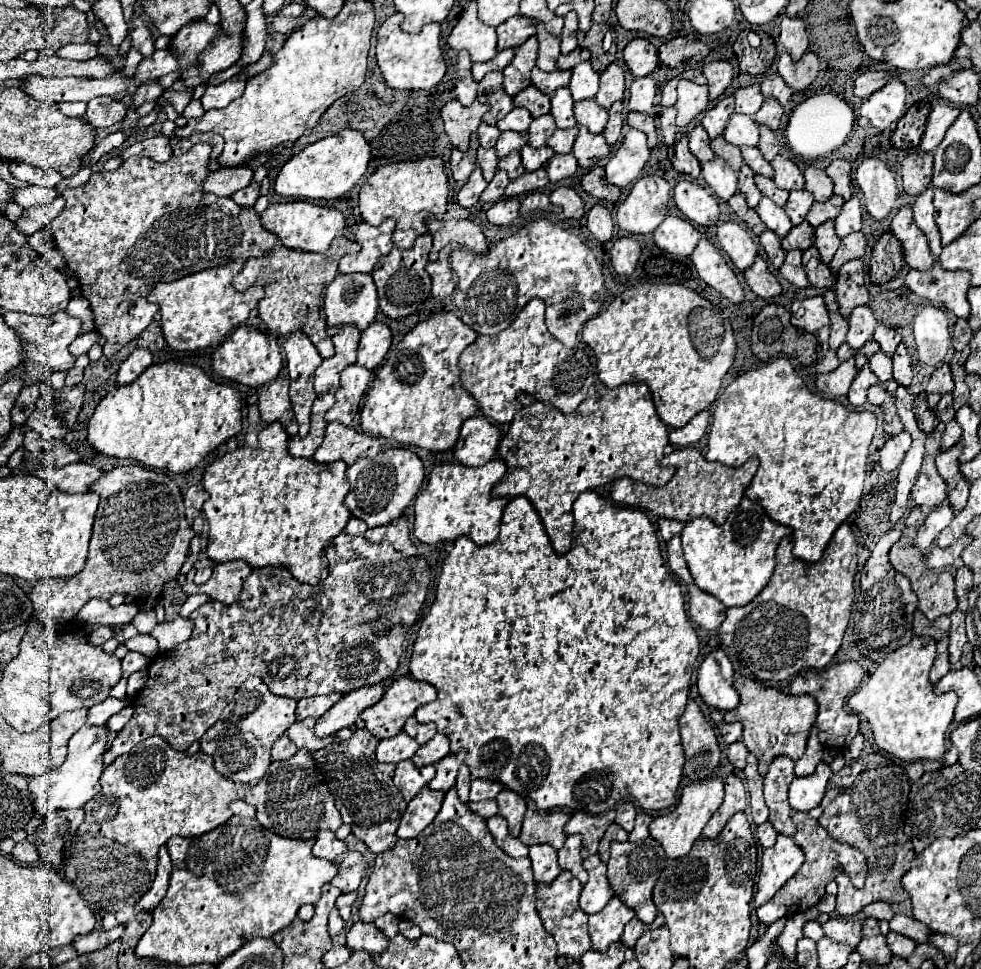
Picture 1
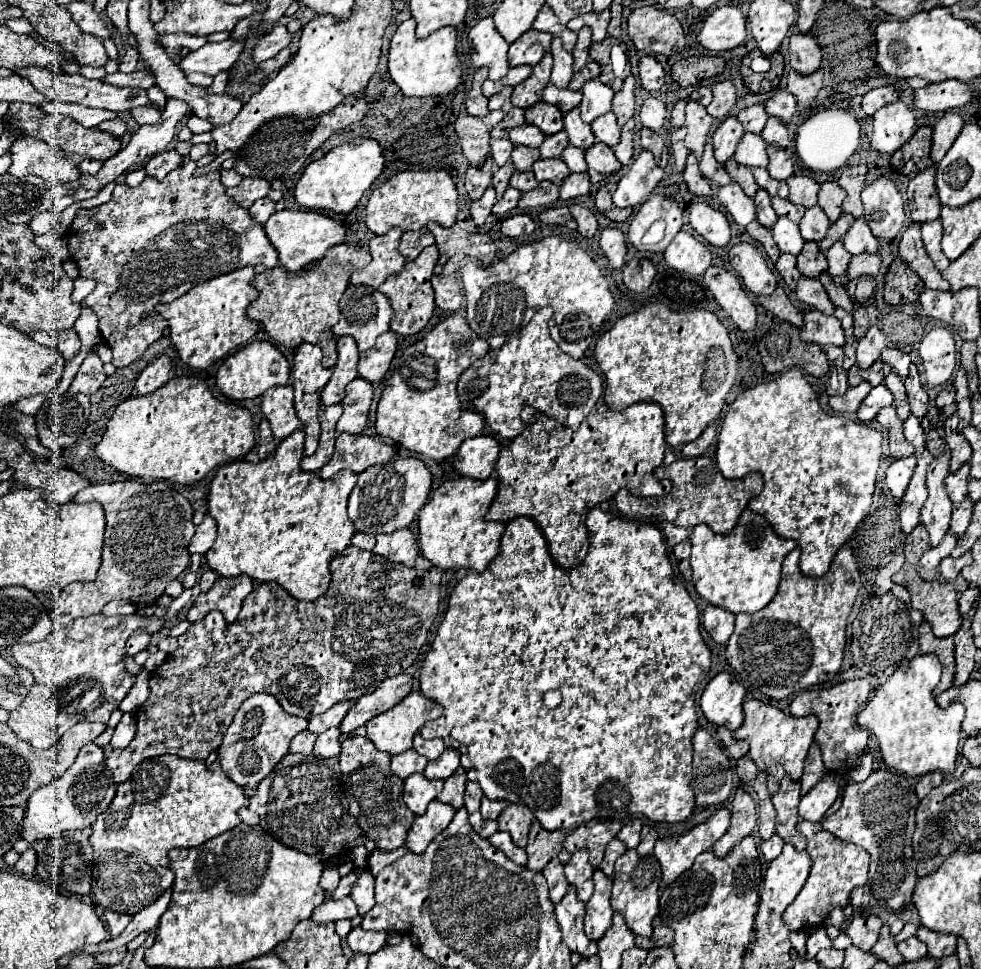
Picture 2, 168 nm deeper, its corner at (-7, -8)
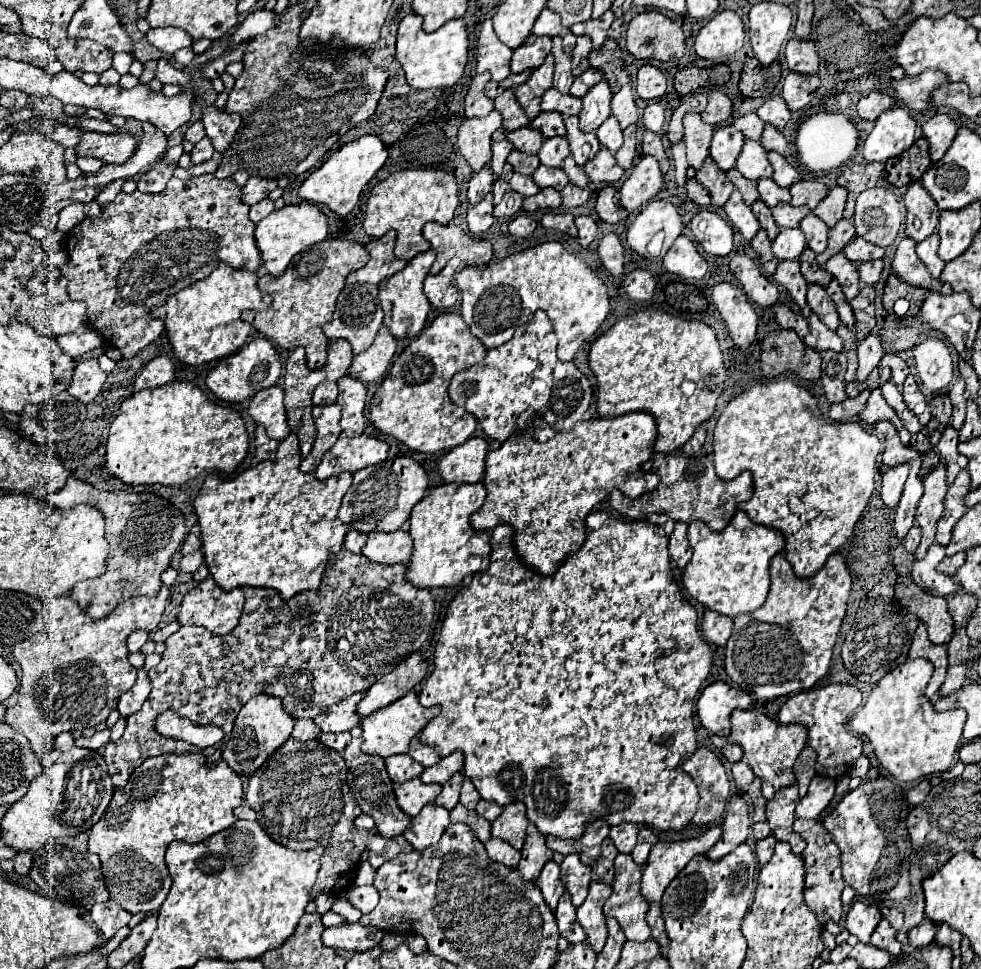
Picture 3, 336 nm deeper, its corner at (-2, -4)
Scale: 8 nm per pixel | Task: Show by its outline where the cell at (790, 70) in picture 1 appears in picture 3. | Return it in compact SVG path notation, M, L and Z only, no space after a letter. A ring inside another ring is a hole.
M787 73L781 89L781 97L787 101L791 111L805 107L811 99L815 89L819 87L819 75L803 75L803 73Z

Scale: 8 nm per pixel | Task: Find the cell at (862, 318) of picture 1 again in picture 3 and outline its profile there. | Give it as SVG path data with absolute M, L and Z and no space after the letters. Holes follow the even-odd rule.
M869 333L863 341L857 343L857 355L859 355L859 367L857 367L857 381L865 381L867 375L879 365L883 357L883 343L875 333Z

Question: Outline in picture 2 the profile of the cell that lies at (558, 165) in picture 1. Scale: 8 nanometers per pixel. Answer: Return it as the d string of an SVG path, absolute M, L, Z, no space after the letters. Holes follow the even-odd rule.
M572 173L568 175L568 179L564 179L562 187L560 187L560 199L568 201L568 199L576 199L590 193L590 177L586 173Z

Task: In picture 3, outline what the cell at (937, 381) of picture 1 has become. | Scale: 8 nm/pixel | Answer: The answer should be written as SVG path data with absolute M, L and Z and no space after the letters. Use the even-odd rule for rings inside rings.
M945 393L933 397L933 401L929 403L931 405L931 415L945 427L949 423L949 417L951 417L951 401Z

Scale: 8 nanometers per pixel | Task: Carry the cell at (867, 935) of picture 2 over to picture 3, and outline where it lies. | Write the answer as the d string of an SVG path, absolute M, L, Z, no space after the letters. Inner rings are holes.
M855 901L847 913L845 929L851 935L855 935L861 943L869 943L869 937L879 921L881 921L881 913L875 903Z

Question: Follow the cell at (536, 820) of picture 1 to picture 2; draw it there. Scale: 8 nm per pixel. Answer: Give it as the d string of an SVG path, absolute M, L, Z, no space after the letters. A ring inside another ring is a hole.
M538 821L532 823L526 853L528 863L526 867L532 871L542 871L552 857L558 857L560 863L568 863L570 853L562 847L566 831L546 831Z

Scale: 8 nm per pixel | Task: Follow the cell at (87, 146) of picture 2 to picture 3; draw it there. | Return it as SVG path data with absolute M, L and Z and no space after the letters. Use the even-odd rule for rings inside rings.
M83 131L79 143L75 145L77 157L95 157L103 163L123 163L127 157L131 157L133 149L137 145L137 139L129 133L93 133Z

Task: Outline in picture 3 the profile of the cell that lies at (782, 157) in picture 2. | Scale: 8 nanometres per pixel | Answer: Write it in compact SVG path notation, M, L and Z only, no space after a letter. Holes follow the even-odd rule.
M769 151L769 163L773 165L773 179L777 185L781 187L789 187L791 183L795 183L795 179L799 179L799 173L795 171L795 167L779 153Z

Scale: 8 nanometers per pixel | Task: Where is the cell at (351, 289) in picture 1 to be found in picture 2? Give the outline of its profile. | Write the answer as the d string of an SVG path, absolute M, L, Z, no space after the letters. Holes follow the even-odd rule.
M350 285L340 299L340 321L332 327L332 333L336 337L342 337L342 335L354 337L358 349L366 351L374 345L380 333L390 329L392 315L394 313L392 313L392 307L388 305L388 297L384 297L378 289L368 287L368 285Z

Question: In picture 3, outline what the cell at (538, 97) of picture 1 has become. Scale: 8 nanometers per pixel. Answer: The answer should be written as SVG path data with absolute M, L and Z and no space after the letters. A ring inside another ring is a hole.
M541 111L531 123L531 129L537 129L543 133L543 137L555 137L555 135L565 135L565 125L563 125L563 117L555 111Z

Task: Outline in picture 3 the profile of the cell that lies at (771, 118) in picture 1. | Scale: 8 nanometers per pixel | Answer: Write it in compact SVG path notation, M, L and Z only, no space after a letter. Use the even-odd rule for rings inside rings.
M765 125L763 135L761 135L761 145L763 145L767 151L785 153L787 141L785 141L785 137L783 137L783 133L781 133L781 131L773 129L773 125Z

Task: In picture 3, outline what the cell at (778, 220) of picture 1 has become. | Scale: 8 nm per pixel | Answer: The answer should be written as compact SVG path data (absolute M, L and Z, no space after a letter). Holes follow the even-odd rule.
M781 227L779 235L773 241L773 255L783 261L783 259L797 259L801 249L805 247L805 235L799 227Z

